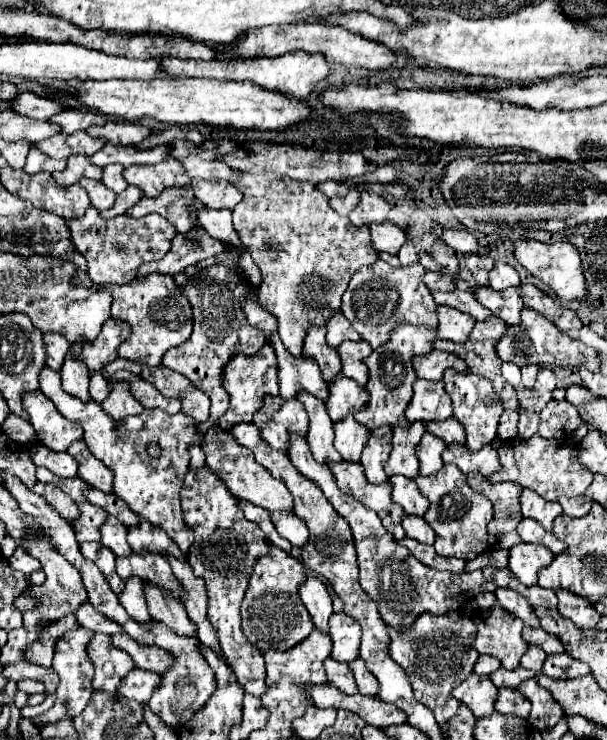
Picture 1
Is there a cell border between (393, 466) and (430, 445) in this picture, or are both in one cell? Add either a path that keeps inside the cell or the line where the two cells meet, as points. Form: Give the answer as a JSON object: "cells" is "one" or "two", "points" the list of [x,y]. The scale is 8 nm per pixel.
{"cells":"two","points":[[420,476],[420,462],[418,462],[417,459],[416,448],[417,445],[420,443],[421,437],[427,431]]}

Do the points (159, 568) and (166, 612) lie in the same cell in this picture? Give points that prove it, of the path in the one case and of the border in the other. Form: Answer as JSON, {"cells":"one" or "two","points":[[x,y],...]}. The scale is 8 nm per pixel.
{"cells":"two","points":[[143,581],[154,583],[156,586],[162,588],[162,590],[167,594]]}

